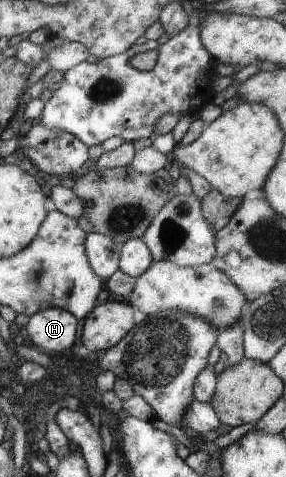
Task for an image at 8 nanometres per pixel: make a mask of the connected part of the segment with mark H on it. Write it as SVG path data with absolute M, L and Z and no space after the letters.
M46 308L32 314L26 328L34 345L47 352L60 353L74 345L78 319L66 309Z

